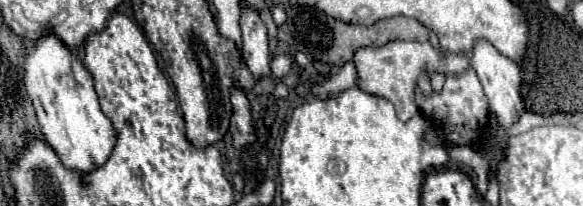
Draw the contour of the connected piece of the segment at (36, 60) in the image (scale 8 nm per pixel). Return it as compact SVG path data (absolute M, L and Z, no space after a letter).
M53 32L35 40L33 50L23 54L23 84L35 106L45 140L67 168L89 172L109 158L115 144L115 130L99 108L93 76L77 52Z

